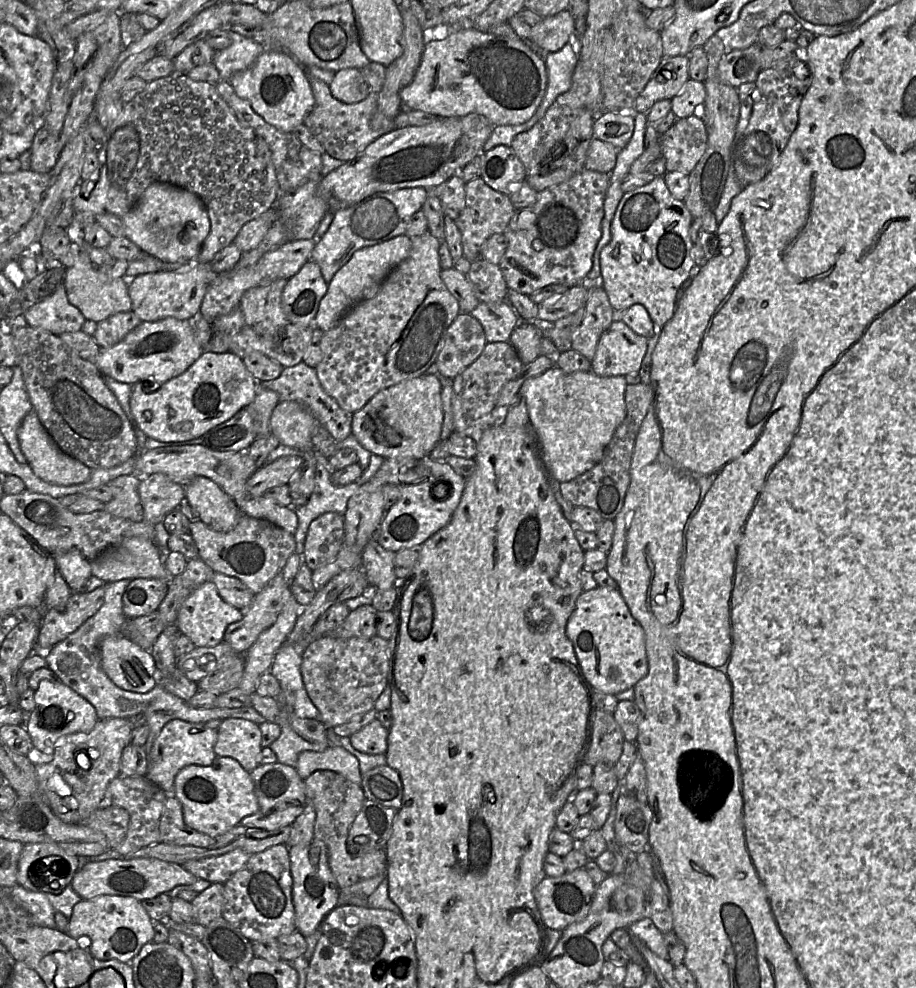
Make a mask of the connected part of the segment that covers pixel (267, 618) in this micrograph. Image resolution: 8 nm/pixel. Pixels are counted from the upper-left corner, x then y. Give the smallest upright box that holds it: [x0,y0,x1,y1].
[224,573,293,653]

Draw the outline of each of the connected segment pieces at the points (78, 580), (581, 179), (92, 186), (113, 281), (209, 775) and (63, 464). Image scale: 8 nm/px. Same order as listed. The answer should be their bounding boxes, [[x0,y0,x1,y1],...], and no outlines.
[[53,550,91,592],[499,168,610,295],[72,74,280,263],[64,267,134,323],[172,756,259,838],[17,409,91,486]]

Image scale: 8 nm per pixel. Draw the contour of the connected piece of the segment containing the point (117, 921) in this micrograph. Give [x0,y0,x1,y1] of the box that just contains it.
[67,895,154,964]

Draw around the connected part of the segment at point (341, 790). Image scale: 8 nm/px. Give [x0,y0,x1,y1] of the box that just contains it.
[303,770,386,891]

